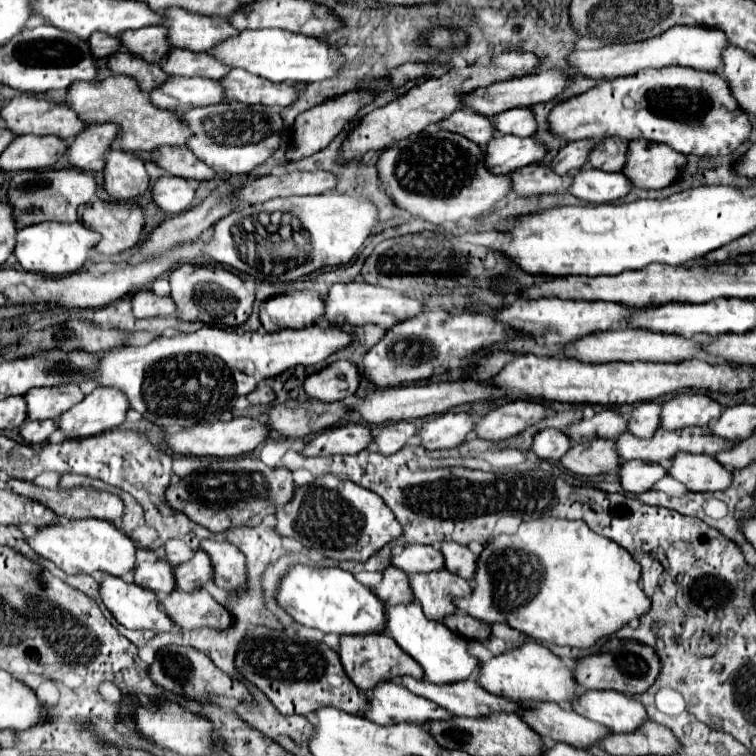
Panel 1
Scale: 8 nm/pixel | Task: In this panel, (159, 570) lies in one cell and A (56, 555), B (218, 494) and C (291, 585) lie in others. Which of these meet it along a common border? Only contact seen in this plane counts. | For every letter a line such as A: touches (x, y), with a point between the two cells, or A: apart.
A: touches (132, 569)
B: apart
C: apart

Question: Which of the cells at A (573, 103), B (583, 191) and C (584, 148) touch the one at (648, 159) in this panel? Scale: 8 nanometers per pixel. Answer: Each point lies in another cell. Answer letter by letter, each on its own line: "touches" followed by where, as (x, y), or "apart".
A: touches (660, 143)
B: touches (627, 177)
C: apart

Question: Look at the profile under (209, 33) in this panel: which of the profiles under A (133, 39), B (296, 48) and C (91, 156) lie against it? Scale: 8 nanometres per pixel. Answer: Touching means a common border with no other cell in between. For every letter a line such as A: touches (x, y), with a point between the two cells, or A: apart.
A: touches (166, 35)
B: touches (223, 41)
C: apart

